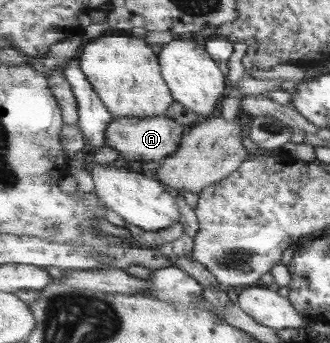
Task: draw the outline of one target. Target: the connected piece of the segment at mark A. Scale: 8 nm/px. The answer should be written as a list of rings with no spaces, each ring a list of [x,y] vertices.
[[[167,116],[151,118],[115,118],[107,129],[107,144],[119,151],[119,154],[128,160],[163,160],[170,157],[181,146],[185,130],[179,122]]]

